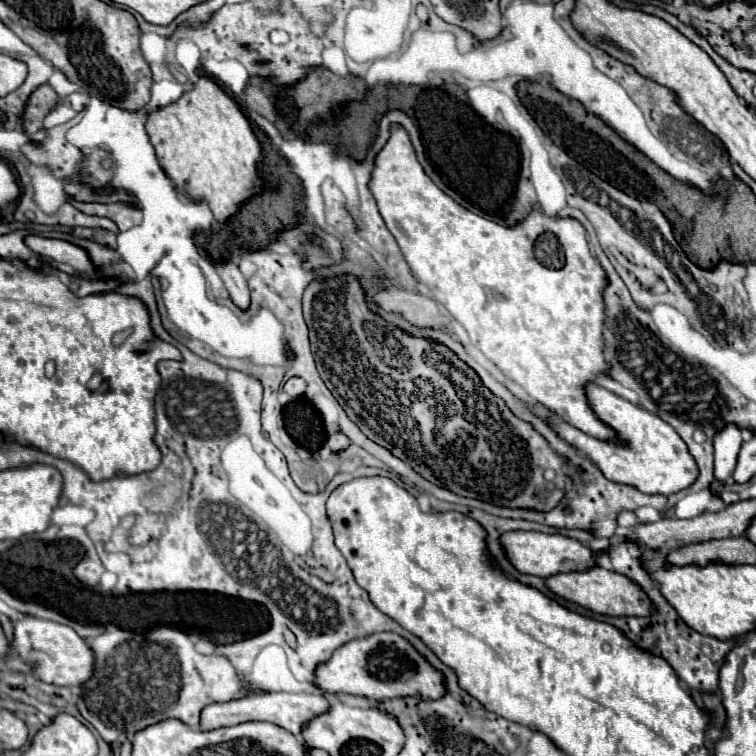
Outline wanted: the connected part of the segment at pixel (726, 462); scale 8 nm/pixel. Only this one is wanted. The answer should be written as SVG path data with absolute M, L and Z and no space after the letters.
M727 423L721 431L717 431L713 443L715 443L715 481L725 483L735 471L737 455L743 443L741 429L733 427L733 423Z

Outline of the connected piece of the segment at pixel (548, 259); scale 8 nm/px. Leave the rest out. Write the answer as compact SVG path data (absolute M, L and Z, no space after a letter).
M391 123L389 133L387 143L375 155L369 191L411 271L433 299L463 325L471 343L475 343L507 379L523 387L531 399L555 411L569 425L591 437L615 441L615 431L595 417L585 397L585 383L605 373L609 363L603 357L605 305L601 291L605 287L605 273L599 261L589 253L583 225L573 217L557 219L539 209L531 211L513 227L489 221L465 209L455 199L449 199L449 195L425 175L425 169L417 163L409 133L399 123Z

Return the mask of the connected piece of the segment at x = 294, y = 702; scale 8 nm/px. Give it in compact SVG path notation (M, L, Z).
M259 693L259 695L247 695L243 699L213 703L205 707L201 713L201 729L209 731L219 727L239 725L245 721L269 721L291 731L295 737L301 737L301 727L305 727L309 719L315 719L317 715L323 715L325 711L329 711L329 701L319 693Z

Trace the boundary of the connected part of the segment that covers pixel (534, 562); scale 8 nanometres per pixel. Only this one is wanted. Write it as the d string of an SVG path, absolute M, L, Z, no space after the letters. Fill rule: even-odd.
M511 531L501 537L509 561L521 571L529 575L549 577L565 571L587 571L589 567L595 567L599 563L599 551L593 547L583 545L577 539L559 535L559 533L539 533L539 531Z

